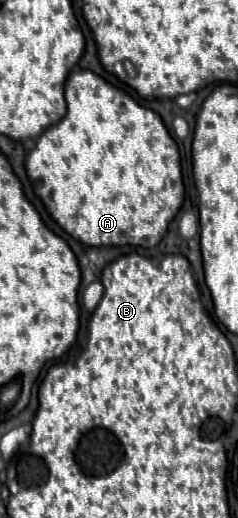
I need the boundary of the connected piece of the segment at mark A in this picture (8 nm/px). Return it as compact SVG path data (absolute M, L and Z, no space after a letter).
M74 71L70 73L68 81L66 81L66 103L68 103L68 113L62 121L58 121L56 125L48 127L36 141L36 147L30 151L30 155L26 157L26 169L30 179L34 181L34 189L38 193L38 197L44 201L48 213L54 217L54 221L66 231L70 233L74 239L86 243L86 245L94 245L94 247L102 247L102 245L142 245L142 247L154 247L160 243L160 239L164 237L170 221L176 217L178 209L182 207L184 201L184 183L182 183L182 165L180 165L180 151L176 141L172 139L170 131L166 129L162 117L140 105L132 95L128 95L124 89L114 87L112 83L108 83L106 79L102 79L100 75L92 73L92 71Z

